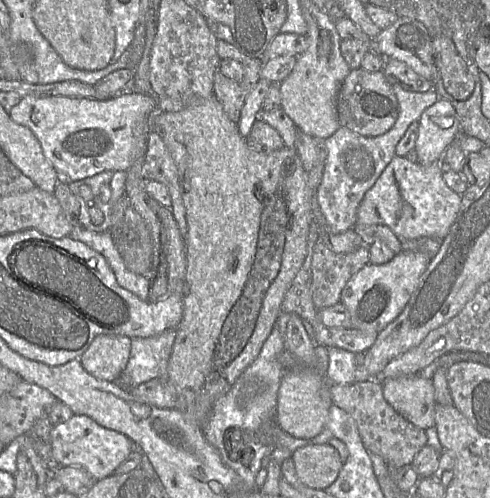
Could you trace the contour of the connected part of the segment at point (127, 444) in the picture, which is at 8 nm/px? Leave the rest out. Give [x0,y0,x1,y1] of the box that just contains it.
[50,414,134,480]

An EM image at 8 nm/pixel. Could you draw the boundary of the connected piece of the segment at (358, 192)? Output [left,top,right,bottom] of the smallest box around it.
[316,84,440,234]

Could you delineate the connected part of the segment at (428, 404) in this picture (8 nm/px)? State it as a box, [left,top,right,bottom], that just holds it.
[380,374,435,430]

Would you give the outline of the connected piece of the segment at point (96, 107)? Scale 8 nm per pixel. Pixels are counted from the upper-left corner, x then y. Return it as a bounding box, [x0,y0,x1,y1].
[9,90,159,182]

